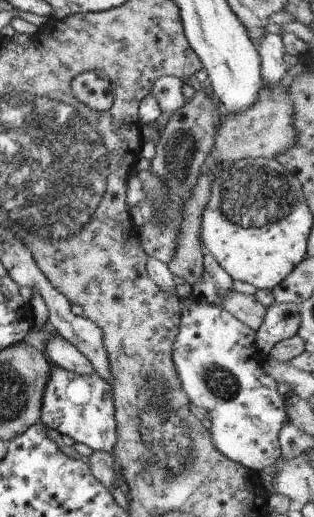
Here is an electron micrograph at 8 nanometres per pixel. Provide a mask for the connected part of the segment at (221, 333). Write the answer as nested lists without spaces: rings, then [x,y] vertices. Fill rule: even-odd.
[[[190,297],[183,298],[179,301],[181,306],[181,313],[179,316],[178,332],[176,333],[172,348],[171,359],[174,368],[177,372],[177,377],[182,387],[182,390],[186,393],[190,403],[196,406],[202,406],[203,410],[208,413],[207,416],[210,420],[209,435],[213,445],[226,457],[238,464],[244,466],[244,468],[250,469],[254,474],[258,474],[262,469],[272,467],[277,459],[281,456],[281,449],[279,448],[278,435],[280,429],[289,422],[285,413],[284,396],[280,395],[276,391],[275,380],[269,377],[264,372],[261,364],[264,364],[266,358],[260,352],[256,350],[254,344],[255,330],[248,328],[243,322],[240,322],[237,318],[234,318],[229,312],[226,312],[220,305],[214,303],[205,303],[192,299]]]

